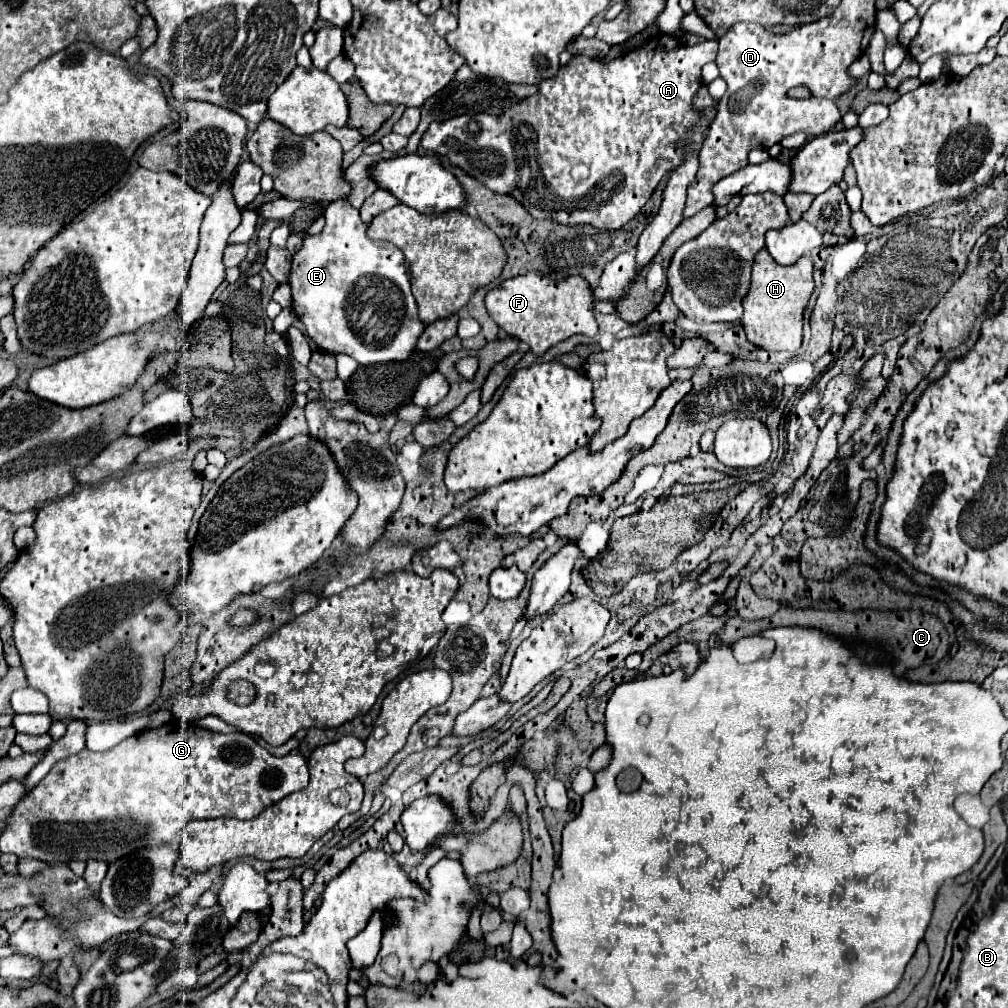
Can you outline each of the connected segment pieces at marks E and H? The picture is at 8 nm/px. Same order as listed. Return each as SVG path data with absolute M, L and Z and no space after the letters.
M348 200L330 202L324 218L324 230L320 234L306 236L302 248L292 256L292 272L288 278L294 312L306 326L306 334L320 350L332 356L348 354L364 366L406 360L414 352L416 342L424 332L424 324L418 318L418 306L410 292L404 254L390 242L370 240L366 236L368 226L360 220L358 210L352 208Z
M760 250L752 266L750 290L742 302L742 326L748 340L754 346L770 352L796 352L802 344L802 312L812 290L812 260L808 256L786 268L776 266L776 262L772 262L772 256L766 250Z

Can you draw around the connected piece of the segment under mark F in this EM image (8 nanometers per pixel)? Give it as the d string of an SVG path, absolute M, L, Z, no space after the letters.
M542 272L520 274L500 282L486 294L486 310L508 336L526 342L536 356L542 356L550 346L574 334L598 334L598 324L592 314L592 290L580 276L550 278Z

